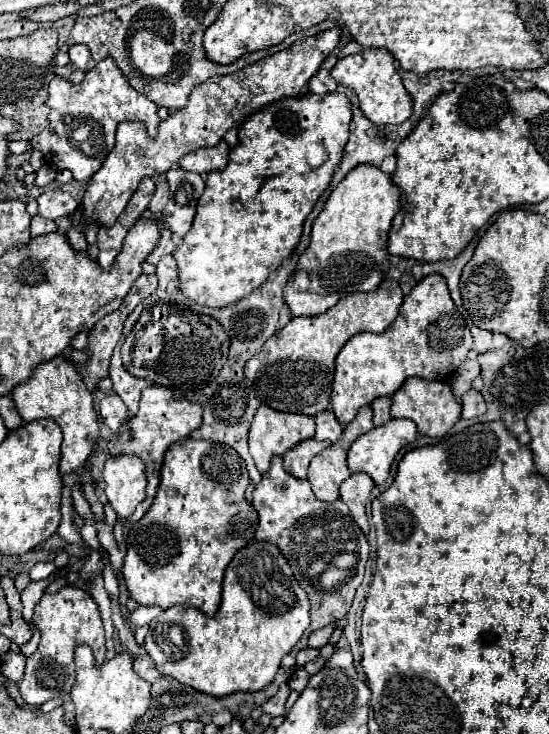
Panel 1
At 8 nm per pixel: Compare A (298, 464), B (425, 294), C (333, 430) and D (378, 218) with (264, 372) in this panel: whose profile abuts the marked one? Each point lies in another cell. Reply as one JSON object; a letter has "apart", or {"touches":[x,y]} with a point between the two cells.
{"A":"apart","B":{"touches":[351,337]},"C":{"touches":[321,411]},"D":{"touches":[340,299]}}

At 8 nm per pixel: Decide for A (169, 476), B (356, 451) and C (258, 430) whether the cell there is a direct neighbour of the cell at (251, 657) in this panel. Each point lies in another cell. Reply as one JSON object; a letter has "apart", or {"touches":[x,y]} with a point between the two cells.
{"A":{"touches":[221,590]},"B":"apart","C":"apart"}

